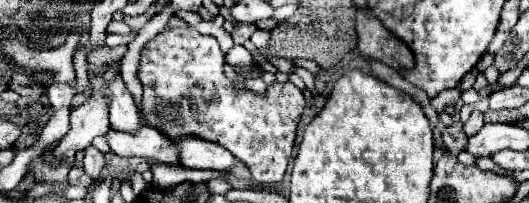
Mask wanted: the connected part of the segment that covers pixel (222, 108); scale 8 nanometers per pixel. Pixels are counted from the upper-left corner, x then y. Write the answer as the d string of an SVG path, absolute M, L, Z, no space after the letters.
M190 27L166 29L146 43L138 79L144 87L142 113L150 127L168 139L194 135L218 143L246 163L258 183L282 181L292 157L300 115L306 107L304 95L290 81L268 87L266 95L254 91L238 93L224 77L224 53L218 41Z

